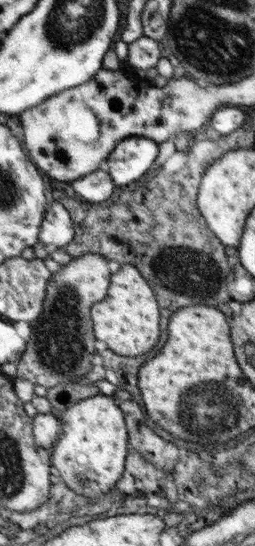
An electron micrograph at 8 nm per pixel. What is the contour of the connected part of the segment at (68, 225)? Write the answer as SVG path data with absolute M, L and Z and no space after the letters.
M56 201L51 203L48 213L45 214L40 235L41 243L50 250L65 247L74 238L73 225L75 223L63 205Z

